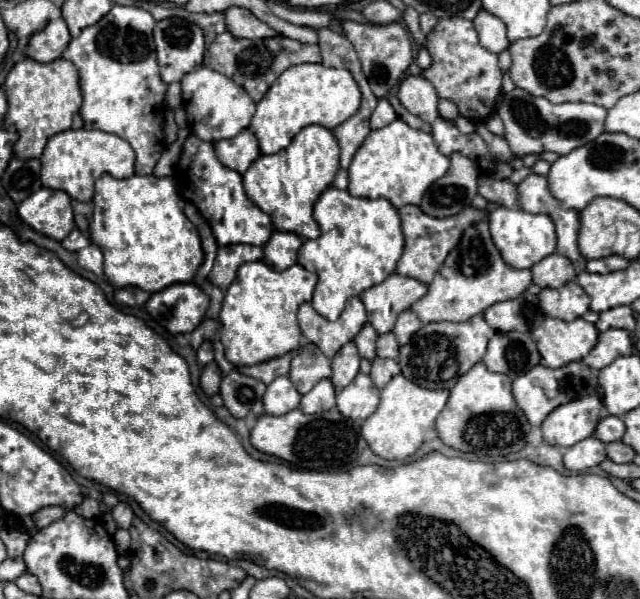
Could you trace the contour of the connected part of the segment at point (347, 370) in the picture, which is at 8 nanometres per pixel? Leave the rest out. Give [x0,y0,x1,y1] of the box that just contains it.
[332,343,360,391]

